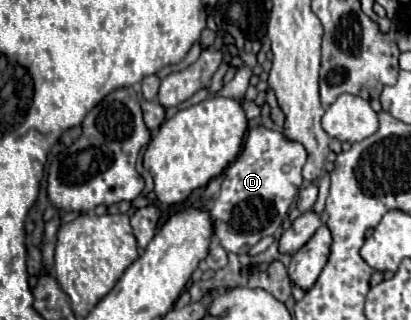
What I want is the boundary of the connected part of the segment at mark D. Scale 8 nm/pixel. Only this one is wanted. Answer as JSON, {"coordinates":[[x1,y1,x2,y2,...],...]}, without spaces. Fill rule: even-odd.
{"coordinates":[[256,126,248,132,244,150,226,168,218,196,212,200,208,214,214,224,214,236,220,246,232,254,248,254,260,238,274,234,294,202,302,186,302,166,308,154,296,140,288,140,282,132]]}

